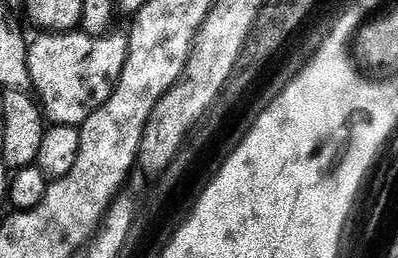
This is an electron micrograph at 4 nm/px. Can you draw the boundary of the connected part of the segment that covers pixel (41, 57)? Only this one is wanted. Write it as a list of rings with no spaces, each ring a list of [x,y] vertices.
[[[72,30],[70,32],[53,32],[50,34],[39,34],[39,37],[34,41],[33,39],[30,41],[28,50],[27,50],[27,66],[29,68],[29,74],[31,75],[31,86],[34,92],[34,95],[37,97],[38,103],[41,105],[41,111],[46,117],[48,121],[52,125],[56,124],[64,124],[65,126],[69,126],[70,128],[79,128],[84,121],[86,121],[91,114],[96,112],[101,105],[110,96],[113,94],[113,90],[115,89],[116,82],[119,81],[119,75],[121,74],[121,70],[125,66],[125,62],[127,61],[127,37],[121,31],[118,30],[112,31],[110,34],[106,34],[104,36],[91,36],[87,32],[82,30]]]

